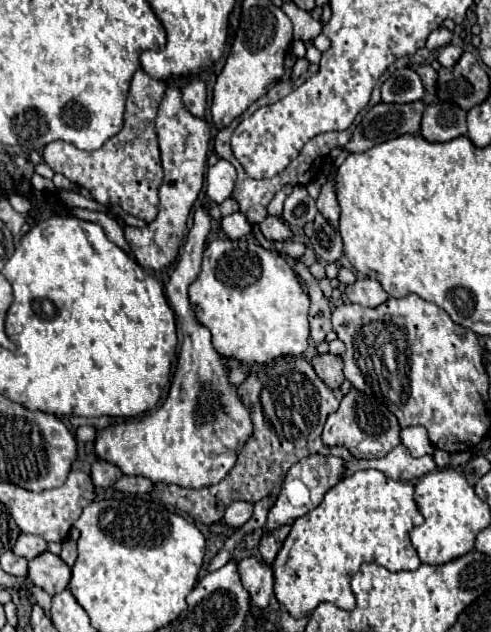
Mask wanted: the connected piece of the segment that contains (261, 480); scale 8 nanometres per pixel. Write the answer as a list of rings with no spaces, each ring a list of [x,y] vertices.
[[[301,355],[279,357],[271,365],[261,365],[257,369],[253,367],[251,375],[239,385],[239,395],[251,411],[253,435],[243,445],[237,465],[231,469],[231,473],[221,483],[205,489],[185,489],[177,485],[157,483],[151,491],[153,497],[161,499],[165,505],[171,505],[181,513],[187,513],[197,523],[211,525],[221,521],[227,505],[233,501],[259,501],[267,495],[279,495],[281,481],[285,479],[291,465],[311,453],[331,453],[319,437],[307,435],[311,431],[321,431],[321,427],[313,429],[311,425],[307,427],[307,423],[325,423],[327,415],[339,407],[339,401]]]

